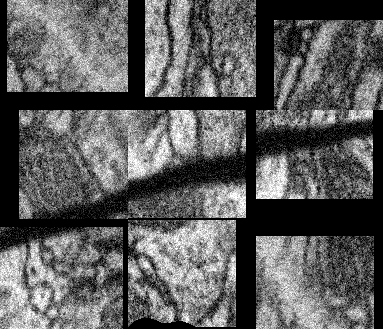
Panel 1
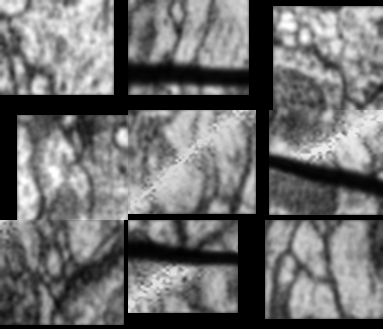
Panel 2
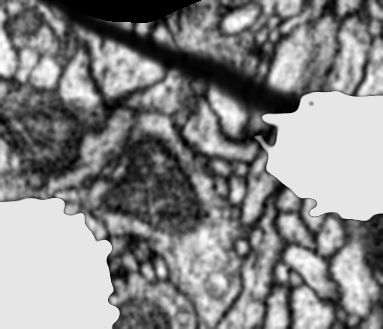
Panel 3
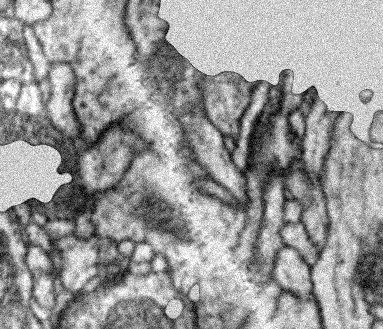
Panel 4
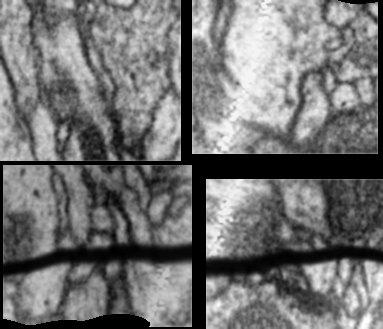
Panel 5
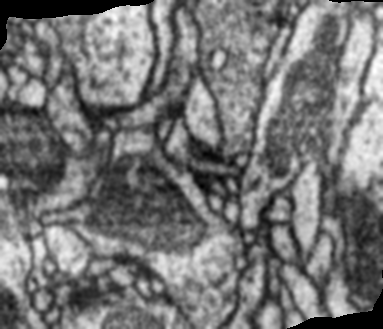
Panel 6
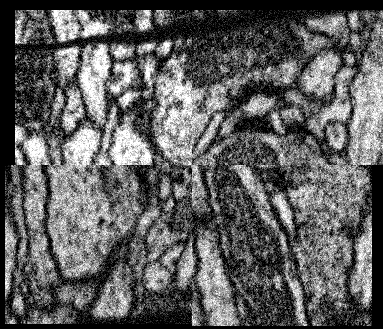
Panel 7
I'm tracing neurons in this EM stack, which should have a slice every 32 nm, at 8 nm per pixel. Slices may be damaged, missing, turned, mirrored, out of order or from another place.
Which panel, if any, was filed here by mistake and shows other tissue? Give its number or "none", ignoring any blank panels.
none

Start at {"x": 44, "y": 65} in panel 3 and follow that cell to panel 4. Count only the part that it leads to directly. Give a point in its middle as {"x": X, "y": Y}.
{"x": 31, "y": 104}

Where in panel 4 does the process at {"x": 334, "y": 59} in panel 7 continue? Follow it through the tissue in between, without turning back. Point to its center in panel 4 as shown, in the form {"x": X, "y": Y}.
{"x": 85, "y": 260}

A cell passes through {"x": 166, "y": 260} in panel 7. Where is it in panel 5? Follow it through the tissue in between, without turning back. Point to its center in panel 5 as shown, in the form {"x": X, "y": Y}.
{"x": 364, "y": 86}

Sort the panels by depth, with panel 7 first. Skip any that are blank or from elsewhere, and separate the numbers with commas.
7, 1, 6, 3, 5, 2, 4

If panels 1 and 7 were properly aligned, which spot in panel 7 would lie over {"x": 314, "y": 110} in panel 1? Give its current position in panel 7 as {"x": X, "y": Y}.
{"x": 229, "y": 289}

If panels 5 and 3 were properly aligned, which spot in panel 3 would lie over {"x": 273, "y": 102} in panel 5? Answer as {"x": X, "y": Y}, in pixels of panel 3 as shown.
{"x": 117, "y": 71}

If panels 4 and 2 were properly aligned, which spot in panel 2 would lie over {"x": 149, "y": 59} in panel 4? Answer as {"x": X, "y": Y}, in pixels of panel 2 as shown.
{"x": 51, "y": 206}

